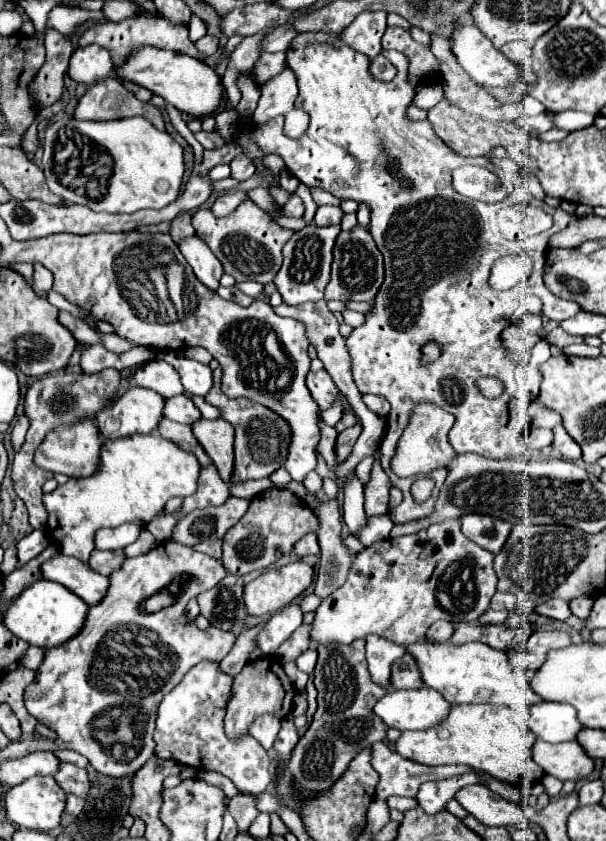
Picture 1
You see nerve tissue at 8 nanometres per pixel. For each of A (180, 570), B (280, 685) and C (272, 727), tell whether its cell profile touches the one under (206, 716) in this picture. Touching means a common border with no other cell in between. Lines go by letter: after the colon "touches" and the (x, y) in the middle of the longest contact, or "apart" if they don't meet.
A: touches (168, 692)
B: touches (224, 724)
C: touches (259, 743)

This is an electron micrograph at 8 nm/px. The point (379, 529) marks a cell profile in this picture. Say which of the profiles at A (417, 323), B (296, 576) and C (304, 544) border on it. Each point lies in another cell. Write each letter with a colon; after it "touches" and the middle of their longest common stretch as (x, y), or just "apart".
A: touches (391, 518)
B: apart
C: apart

